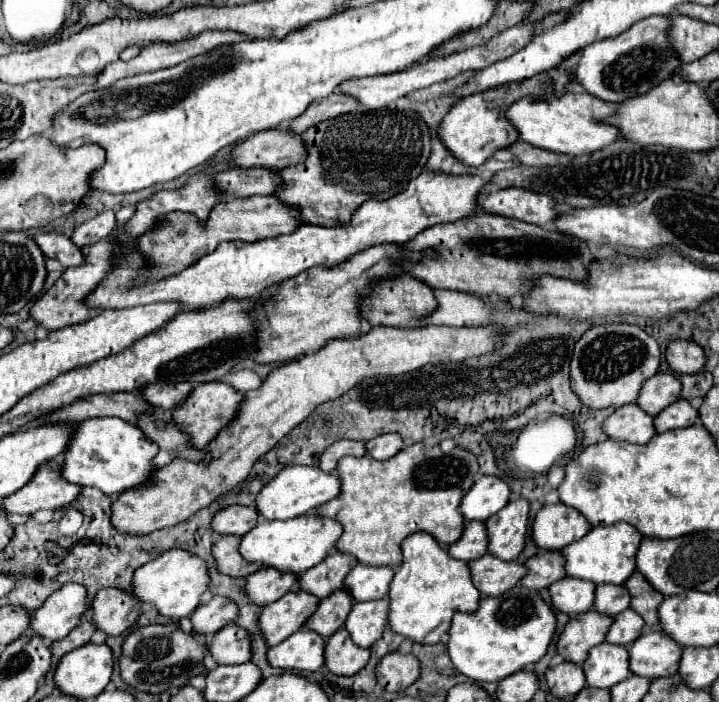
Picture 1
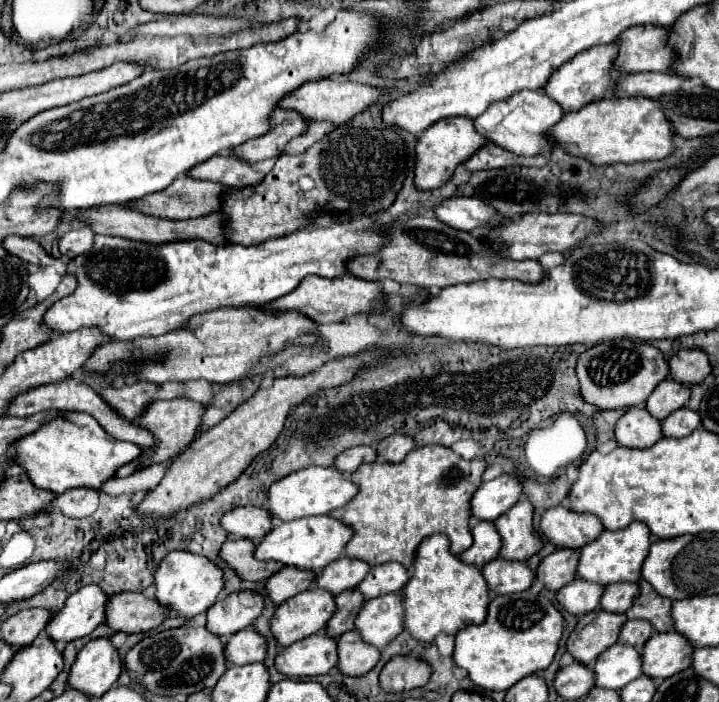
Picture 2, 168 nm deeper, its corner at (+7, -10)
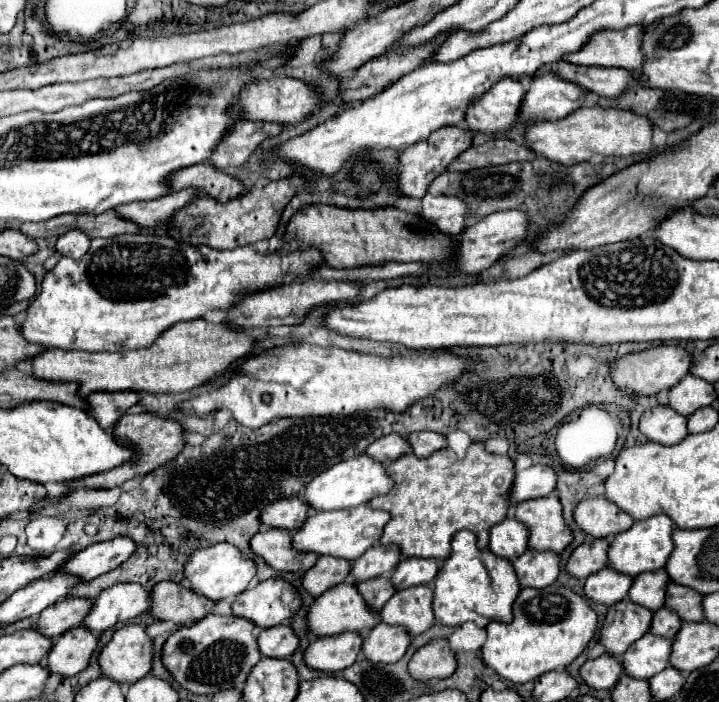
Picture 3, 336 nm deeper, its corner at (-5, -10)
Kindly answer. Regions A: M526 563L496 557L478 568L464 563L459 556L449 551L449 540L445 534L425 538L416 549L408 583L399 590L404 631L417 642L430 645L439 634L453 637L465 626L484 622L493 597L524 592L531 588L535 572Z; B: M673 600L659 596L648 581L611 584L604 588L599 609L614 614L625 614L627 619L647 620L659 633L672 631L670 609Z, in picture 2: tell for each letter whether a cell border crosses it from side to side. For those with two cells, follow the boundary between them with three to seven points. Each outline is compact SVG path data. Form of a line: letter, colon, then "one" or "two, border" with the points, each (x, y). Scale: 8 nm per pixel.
A: two, border (481, 568), (481, 575), (485, 581), (488, 593), (492, 597)
B: two, border (637, 583), (638, 592), (625, 613)

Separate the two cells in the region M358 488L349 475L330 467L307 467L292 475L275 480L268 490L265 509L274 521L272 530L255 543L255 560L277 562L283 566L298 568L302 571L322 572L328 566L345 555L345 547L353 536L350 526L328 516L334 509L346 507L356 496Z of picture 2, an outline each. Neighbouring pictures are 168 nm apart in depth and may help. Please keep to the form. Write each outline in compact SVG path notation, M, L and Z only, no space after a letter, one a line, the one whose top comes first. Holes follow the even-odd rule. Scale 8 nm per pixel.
M307 467L292 475L275 480L268 490L265 509L268 510L274 522L289 522L308 516L328 515L334 509L346 507L346 504L356 496L358 488L349 475L330 467Z
M328 515L308 516L289 522L274 522L272 530L260 542L255 543L253 555L255 560L274 561L283 566L298 568L317 575L328 564L345 555L346 544L352 536L353 530L350 526Z

